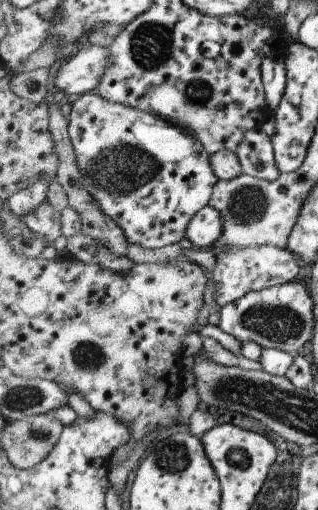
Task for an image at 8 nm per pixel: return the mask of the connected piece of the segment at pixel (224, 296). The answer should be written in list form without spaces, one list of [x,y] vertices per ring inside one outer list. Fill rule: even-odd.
[[[275,245],[234,249],[228,253],[216,253],[216,256],[215,270],[210,276],[218,288],[218,303],[222,308],[237,299],[243,298],[251,291],[260,291],[291,282],[301,272],[295,253],[292,253],[288,248],[282,249]]]

